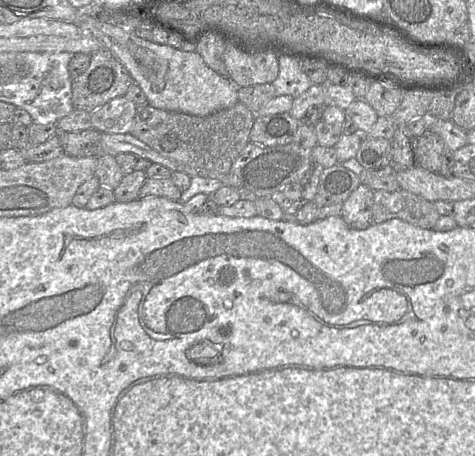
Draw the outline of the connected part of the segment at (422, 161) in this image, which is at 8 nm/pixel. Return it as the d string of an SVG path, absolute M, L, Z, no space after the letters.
M432 128L413 137L414 166L444 177L453 174L453 152Z

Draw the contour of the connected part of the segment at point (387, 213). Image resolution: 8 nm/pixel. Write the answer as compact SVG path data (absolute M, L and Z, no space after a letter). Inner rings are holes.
M406 190L373 193L372 223L401 219L423 229L433 229L439 217L434 202Z

